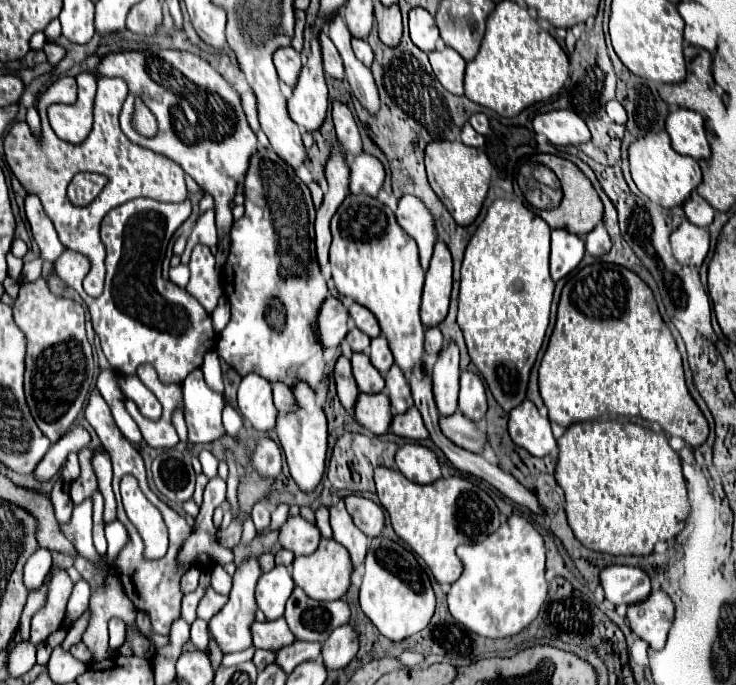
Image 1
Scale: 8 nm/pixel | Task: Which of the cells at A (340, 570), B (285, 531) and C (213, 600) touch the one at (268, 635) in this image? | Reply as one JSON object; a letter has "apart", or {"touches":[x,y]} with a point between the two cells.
{"A":"apart","B":"apart","C":"apart"}

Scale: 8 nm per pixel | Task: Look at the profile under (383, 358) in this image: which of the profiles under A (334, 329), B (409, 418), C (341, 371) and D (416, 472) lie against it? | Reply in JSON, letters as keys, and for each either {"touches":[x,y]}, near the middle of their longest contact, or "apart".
{"A":"apart","B":"apart","C":"apart","D":"apart"}

